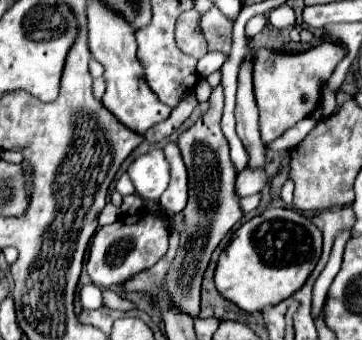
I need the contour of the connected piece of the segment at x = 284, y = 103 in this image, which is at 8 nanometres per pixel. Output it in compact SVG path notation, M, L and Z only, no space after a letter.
M321 43L299 55L283 55L269 49L259 49L253 65L253 91L259 107L259 131L265 143L281 137L297 121L309 117L319 105L319 83L329 79L337 63L345 57L343 49L335 43Z

